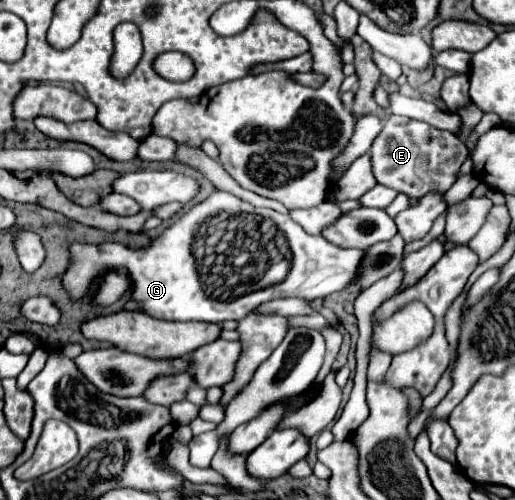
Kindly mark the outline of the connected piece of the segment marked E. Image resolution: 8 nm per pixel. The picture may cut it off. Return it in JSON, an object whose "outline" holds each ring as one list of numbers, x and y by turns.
{"outline":[[391,115,371,147,373,175,377,183,389,185,409,197,421,197,429,191,445,193,457,179,457,171,467,157,467,147,453,133,435,129,423,121]]}

